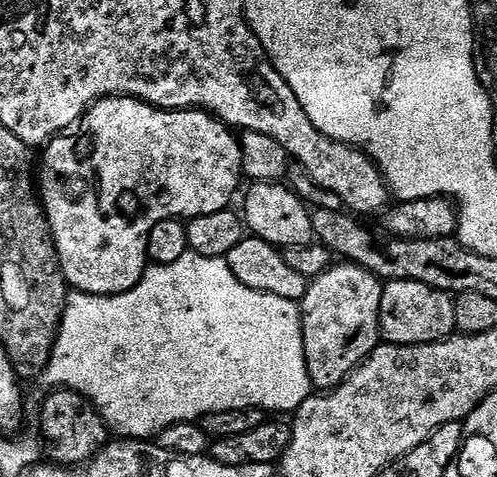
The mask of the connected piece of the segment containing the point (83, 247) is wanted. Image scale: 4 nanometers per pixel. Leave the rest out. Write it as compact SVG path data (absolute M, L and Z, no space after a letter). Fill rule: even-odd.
M102 97L89 106L75 131L68 135L53 138L44 146L42 157L39 157L39 196L45 206L45 217L53 232L53 242L57 248L57 261L61 264L61 273L66 282L76 292L89 293L92 297L114 297L117 293L131 291L144 275L147 268L147 239L155 223L163 223L172 217L192 219L199 215L215 215L234 203L233 196L242 188L241 143L238 134L223 122L218 121L211 113L200 109L156 109L145 101L136 101L134 97Z

